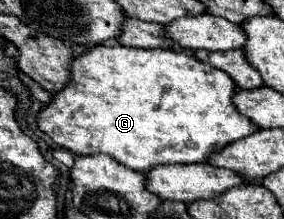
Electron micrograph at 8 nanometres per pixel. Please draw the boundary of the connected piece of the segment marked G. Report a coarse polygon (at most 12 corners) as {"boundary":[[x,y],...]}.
{"boundary":[[98,45],[38,125],[134,171],[258,131],[234,81],[174,49]]}

